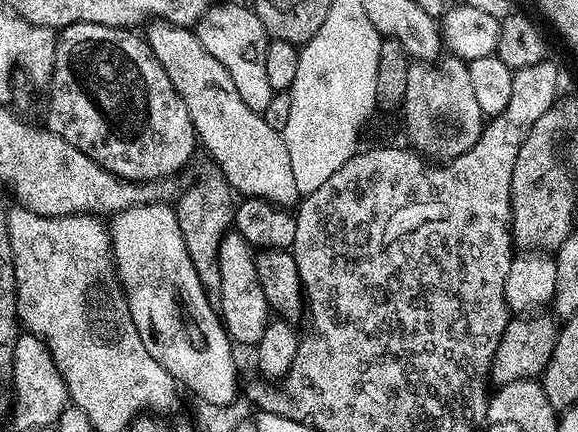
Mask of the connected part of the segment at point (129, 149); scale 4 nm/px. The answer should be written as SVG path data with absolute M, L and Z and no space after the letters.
M75 23L56 34L54 69L47 88L49 106L45 109L44 124L51 132L58 133L64 141L71 143L71 147L75 147L79 151L83 151L83 155L95 159L95 163L99 163L99 167L103 167L109 173L114 173L117 177L122 177L124 181L163 181L177 175L173 173L179 172L188 163L193 155L193 148L196 150L199 142L191 123L191 115L187 111L187 103L183 103L183 99L175 91L171 79L167 79L167 71L163 71L159 59L155 59L148 40L144 36L136 37L133 33L136 32L129 29L103 27L99 23Z

